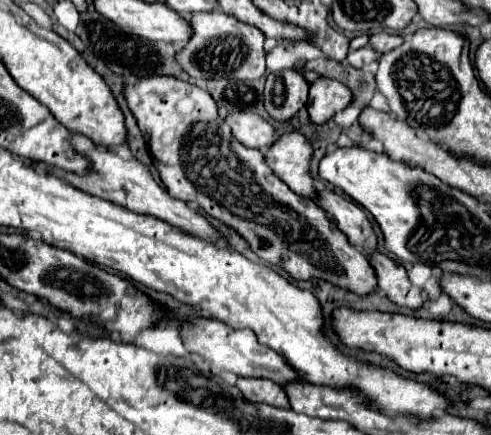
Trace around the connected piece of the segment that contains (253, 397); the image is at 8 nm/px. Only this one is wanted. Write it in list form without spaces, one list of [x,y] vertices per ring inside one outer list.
[[[238,377],[236,387],[242,395],[252,403],[268,403],[274,407],[288,407],[288,397],[284,395],[282,387],[270,379],[260,377]]]

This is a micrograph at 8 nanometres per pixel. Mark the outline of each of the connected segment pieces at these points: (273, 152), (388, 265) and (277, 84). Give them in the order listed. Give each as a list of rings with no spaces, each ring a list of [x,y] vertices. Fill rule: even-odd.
[[[302,133],[280,135],[280,139],[272,147],[262,149],[262,153],[266,155],[266,161],[274,169],[274,173],[284,179],[292,187],[292,191],[302,197],[316,199],[318,189],[310,175],[314,149]]]
[[[376,253],[370,257],[370,263],[378,277],[378,291],[386,295],[394,305],[408,307],[408,309],[420,309],[424,303],[422,289],[412,285],[406,269],[398,263],[388,259],[382,253]]]
[[[280,69],[266,77],[264,105],[274,119],[278,121],[290,119],[304,107],[306,101],[308,101],[308,83],[300,71]]]

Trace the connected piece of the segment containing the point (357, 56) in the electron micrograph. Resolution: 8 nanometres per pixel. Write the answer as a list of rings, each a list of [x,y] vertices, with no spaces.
[[[366,45],[366,47],[358,49],[358,51],[350,51],[348,57],[346,57],[346,61],[348,61],[352,67],[356,67],[356,69],[360,69],[360,67],[364,67],[364,65],[370,65],[370,63],[374,63],[374,61],[378,61],[378,59],[380,59],[380,53],[376,53],[370,45]]]

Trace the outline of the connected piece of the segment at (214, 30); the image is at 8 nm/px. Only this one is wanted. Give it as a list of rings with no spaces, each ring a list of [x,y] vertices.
[[[220,11],[210,13],[192,13],[194,35],[186,43],[184,51],[176,57],[184,71],[194,79],[242,79],[254,81],[260,79],[266,71],[266,51],[264,35],[260,29],[238,21],[236,17]]]

